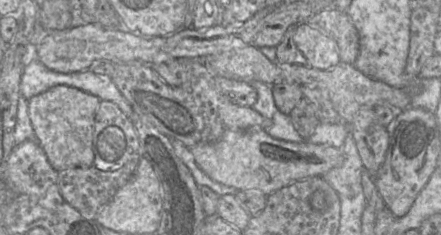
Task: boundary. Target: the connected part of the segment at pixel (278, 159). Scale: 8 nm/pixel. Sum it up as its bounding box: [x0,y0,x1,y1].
[190,127,343,196]

